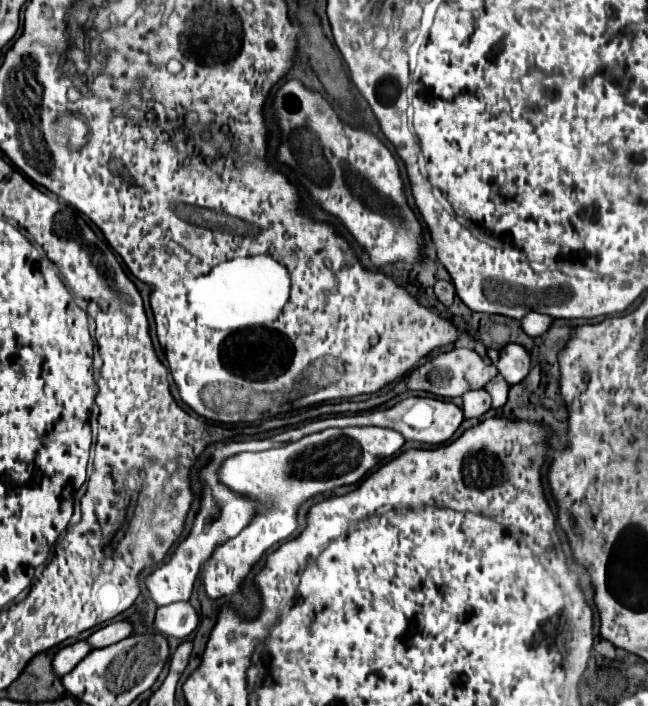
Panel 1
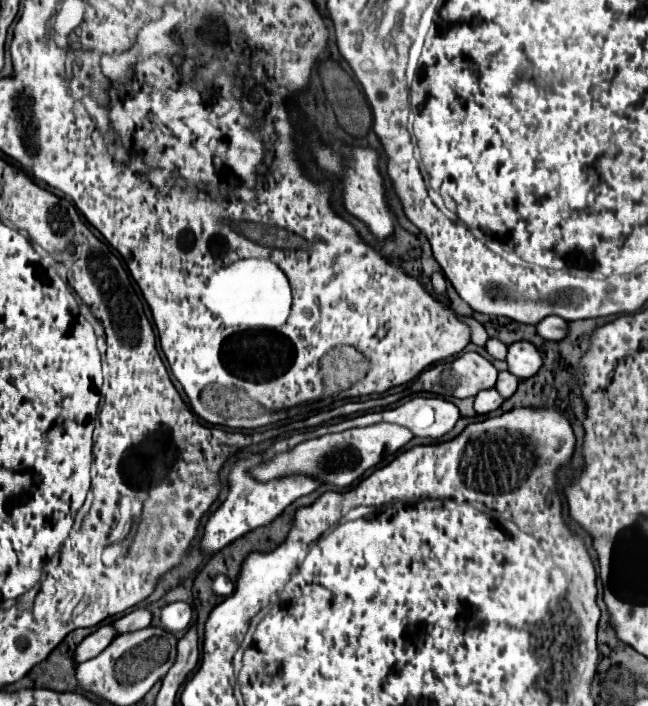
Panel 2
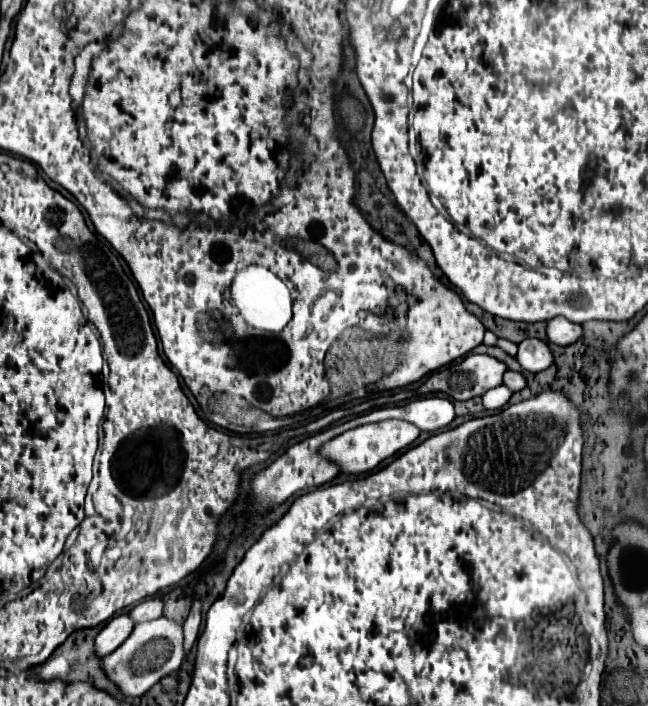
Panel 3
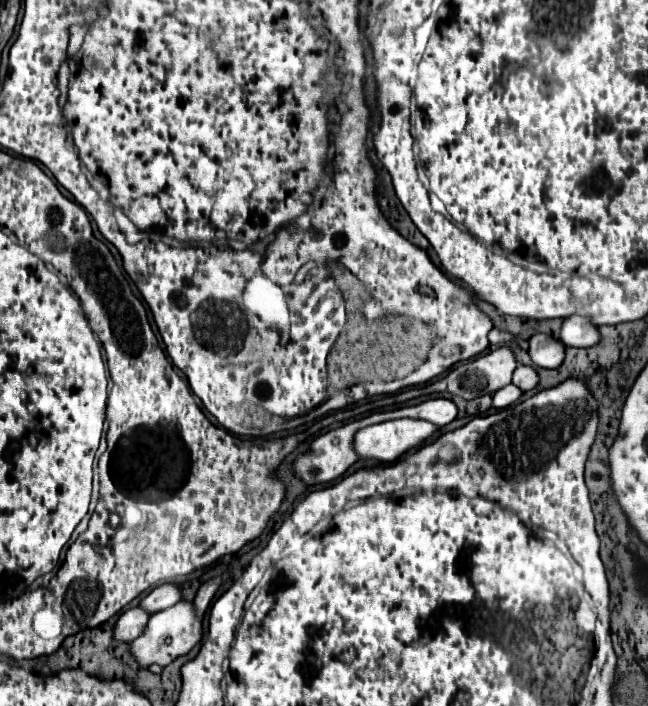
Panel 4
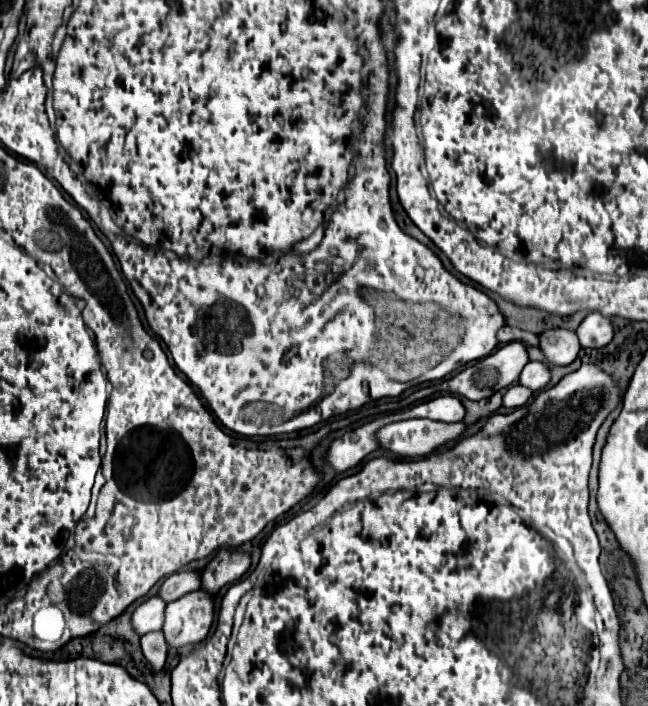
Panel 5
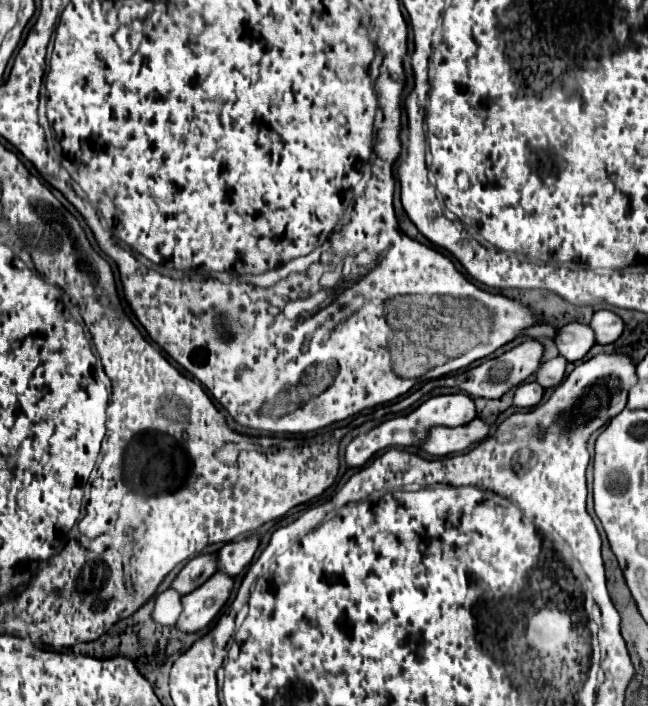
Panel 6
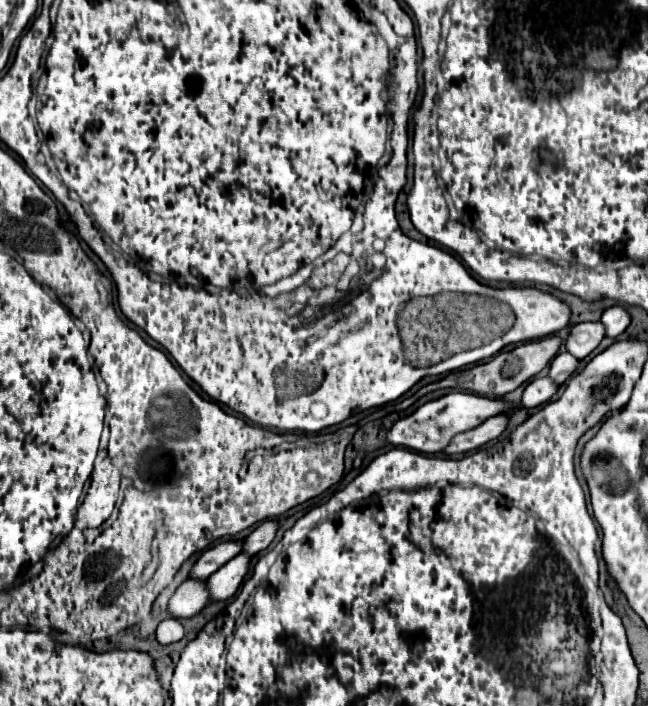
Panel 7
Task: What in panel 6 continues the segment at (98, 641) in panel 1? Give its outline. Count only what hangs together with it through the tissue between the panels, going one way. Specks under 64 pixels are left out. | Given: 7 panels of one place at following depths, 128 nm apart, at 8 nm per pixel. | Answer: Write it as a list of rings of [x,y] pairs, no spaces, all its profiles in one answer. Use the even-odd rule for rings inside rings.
[[[200,554],[180,570],[172,586],[182,594],[190,594],[216,572],[216,566],[218,566],[218,554]]]

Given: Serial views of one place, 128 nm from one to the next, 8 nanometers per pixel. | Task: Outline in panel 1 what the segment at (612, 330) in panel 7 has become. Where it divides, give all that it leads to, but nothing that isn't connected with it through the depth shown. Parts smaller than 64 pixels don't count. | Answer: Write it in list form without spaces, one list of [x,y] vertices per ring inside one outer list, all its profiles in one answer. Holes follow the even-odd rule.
[[[530,312],[530,314],[522,320],[522,328],[524,328],[524,332],[526,332],[528,336],[536,338],[536,336],[542,336],[542,334],[550,328],[552,320],[554,320],[554,318],[552,318],[552,316],[548,316],[548,314]]]

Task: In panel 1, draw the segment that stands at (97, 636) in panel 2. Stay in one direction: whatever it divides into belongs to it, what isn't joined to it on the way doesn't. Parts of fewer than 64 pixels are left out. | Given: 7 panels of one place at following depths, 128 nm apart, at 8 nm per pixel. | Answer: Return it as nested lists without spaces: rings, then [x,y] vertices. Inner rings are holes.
[[[86,640],[62,648],[62,650],[54,656],[54,662],[52,662],[54,672],[56,672],[58,676],[68,674],[68,672],[70,672],[80,660],[84,660],[86,654],[90,654],[90,652],[92,652],[92,646],[90,646]]]

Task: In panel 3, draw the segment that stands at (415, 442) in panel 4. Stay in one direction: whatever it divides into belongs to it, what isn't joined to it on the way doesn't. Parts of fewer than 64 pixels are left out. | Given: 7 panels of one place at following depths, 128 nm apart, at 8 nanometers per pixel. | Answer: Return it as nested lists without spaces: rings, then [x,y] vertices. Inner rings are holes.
[[[384,420],[384,422],[376,422],[376,424],[364,424],[354,430],[344,432],[344,434],[336,436],[334,440],[330,440],[328,444],[324,444],[322,456],[336,462],[342,468],[342,472],[346,472],[346,474],[364,474],[364,472],[374,470],[386,458],[390,458],[396,452],[410,446],[418,436],[420,436],[420,428],[406,420]]]

